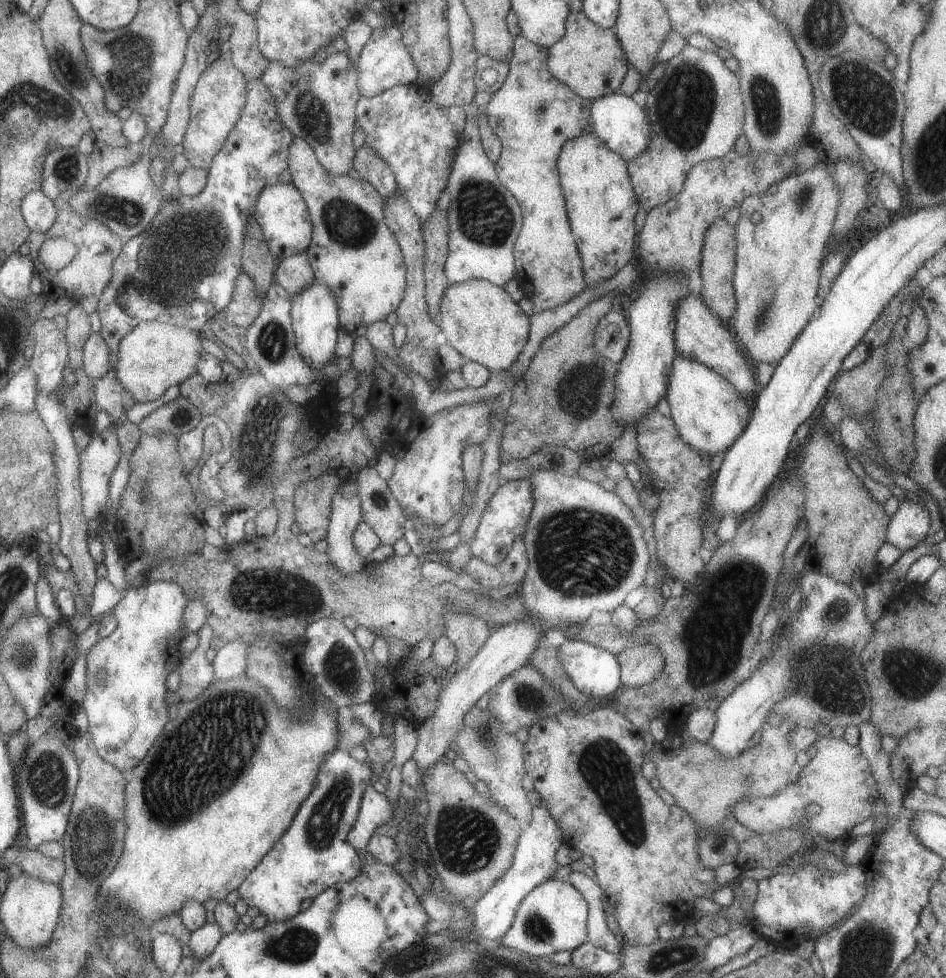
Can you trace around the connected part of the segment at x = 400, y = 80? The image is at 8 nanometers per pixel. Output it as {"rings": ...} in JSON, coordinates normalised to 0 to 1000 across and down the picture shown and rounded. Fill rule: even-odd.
{"rings":[[[397,28],[390,41],[382,49],[377,63],[377,84],[382,99],[393,99],[418,87],[437,86],[442,74],[432,52],[428,49],[425,35],[419,28]]]}

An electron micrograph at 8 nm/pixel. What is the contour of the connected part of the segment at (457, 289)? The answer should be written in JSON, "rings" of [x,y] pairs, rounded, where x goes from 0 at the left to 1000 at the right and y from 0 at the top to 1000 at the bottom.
{"rings":[[[494,286],[470,294],[464,313],[463,334],[492,368],[502,369],[517,379],[536,378],[547,368],[558,347],[560,327],[532,293],[516,286]]]}

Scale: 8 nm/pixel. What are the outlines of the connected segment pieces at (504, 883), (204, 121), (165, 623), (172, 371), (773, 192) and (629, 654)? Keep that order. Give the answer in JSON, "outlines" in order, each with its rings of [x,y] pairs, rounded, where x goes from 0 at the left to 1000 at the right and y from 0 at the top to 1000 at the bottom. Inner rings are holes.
{"outlines":[[[[572,821],[569,825],[562,825],[561,838],[559,838],[559,843],[552,845],[549,857],[547,857],[547,865],[544,865],[544,871],[542,871],[540,885],[536,888],[536,892],[534,892],[534,894],[532,894],[519,908],[515,909],[515,912],[512,912],[512,915],[504,920],[504,924],[501,924],[501,942],[496,948],[496,951],[489,951],[486,954],[481,953],[481,955],[487,957],[487,955],[494,955],[494,953],[496,953],[500,959],[504,957],[504,959],[511,959],[511,961],[527,961],[532,955],[538,951],[538,948],[542,943],[544,931],[549,924],[551,924],[553,918],[555,918],[555,915],[569,904],[582,898],[585,892],[589,890],[591,884],[587,881],[587,870],[594,862],[593,857],[593,849],[591,849],[589,842],[582,836],[580,830],[576,828],[575,823]]],[[[230,43],[228,55],[219,56],[223,61],[212,74],[202,98],[200,123],[191,145],[192,158],[202,171],[221,175],[225,160],[234,153],[240,138],[259,108],[260,82],[257,76],[245,67],[243,49],[238,43]]],[[[155,594],[147,601],[134,603],[132,609],[118,622],[123,634],[122,644],[111,652],[104,652],[88,672],[92,676],[91,707],[85,721],[93,736],[92,748],[103,771],[133,792],[153,775],[158,761],[162,761],[166,751],[172,746],[172,740],[177,738],[175,691],[186,685],[193,672],[187,660],[199,648],[191,634],[198,615],[197,605],[179,594]],[[105,688],[108,688],[108,696],[101,697]]],[[[149,328],[138,339],[132,342],[126,349],[124,359],[124,372],[122,384],[126,393],[136,401],[136,405],[143,411],[158,411],[174,402],[181,395],[187,395],[207,381],[207,370],[212,360],[211,338],[206,338],[193,333],[187,333],[183,329]]],[[[869,163],[847,178],[834,179],[815,188],[809,196],[788,201],[780,211],[780,225],[776,229],[778,255],[774,284],[778,313],[770,334],[795,373],[821,372],[864,318],[862,305],[868,266],[876,254],[881,224],[887,211],[887,196],[879,176],[872,174],[874,169]]],[[[688,658],[667,660],[651,669],[656,702],[678,701],[692,695],[701,685],[701,669]]]]}

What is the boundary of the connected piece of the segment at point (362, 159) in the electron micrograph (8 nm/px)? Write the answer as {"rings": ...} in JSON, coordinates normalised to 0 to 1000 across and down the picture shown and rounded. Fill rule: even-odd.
{"rings":[[[382,149],[374,154],[373,170],[382,183],[392,187],[399,198],[406,204],[415,202],[421,194],[413,172],[399,160],[390,149]]]}

